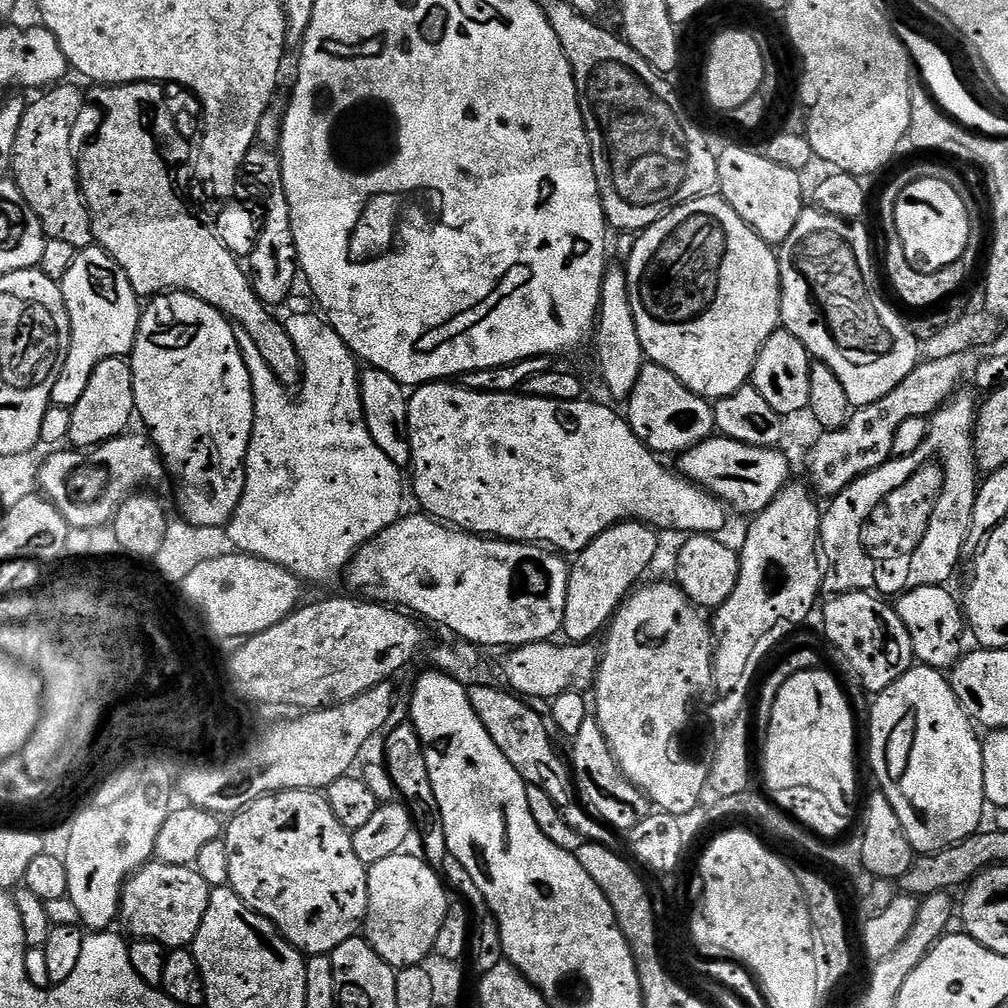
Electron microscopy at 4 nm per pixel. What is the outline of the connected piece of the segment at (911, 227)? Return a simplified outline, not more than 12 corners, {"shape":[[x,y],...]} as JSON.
{"shape":[[922,178],[896,203],[910,266],[965,259],[972,224],[947,180]]}

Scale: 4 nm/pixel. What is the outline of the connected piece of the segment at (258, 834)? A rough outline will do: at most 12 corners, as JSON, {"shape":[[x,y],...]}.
{"shape":[[327,795],[227,821],[228,884],[299,952],[368,915],[368,868]]}

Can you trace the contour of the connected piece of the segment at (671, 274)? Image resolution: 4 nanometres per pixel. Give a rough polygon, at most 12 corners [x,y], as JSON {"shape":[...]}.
{"shape":[[719,194],[626,259],[651,363],[715,402],[781,327],[780,262]]}

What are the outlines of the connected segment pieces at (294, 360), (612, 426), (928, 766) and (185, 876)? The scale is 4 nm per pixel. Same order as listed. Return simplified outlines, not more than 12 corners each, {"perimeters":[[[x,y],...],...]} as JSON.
{"perimeters":[[[156,82],[95,89],[93,241],[137,297],[188,292],[283,388],[304,370],[188,205],[194,148]],[[419,385],[410,492],[581,552],[730,509],[588,398]],[[943,671],[879,693],[868,760],[913,853],[981,831],[981,737]],[[149,862],[124,883],[136,940],[188,948],[212,889],[195,867]]]}

